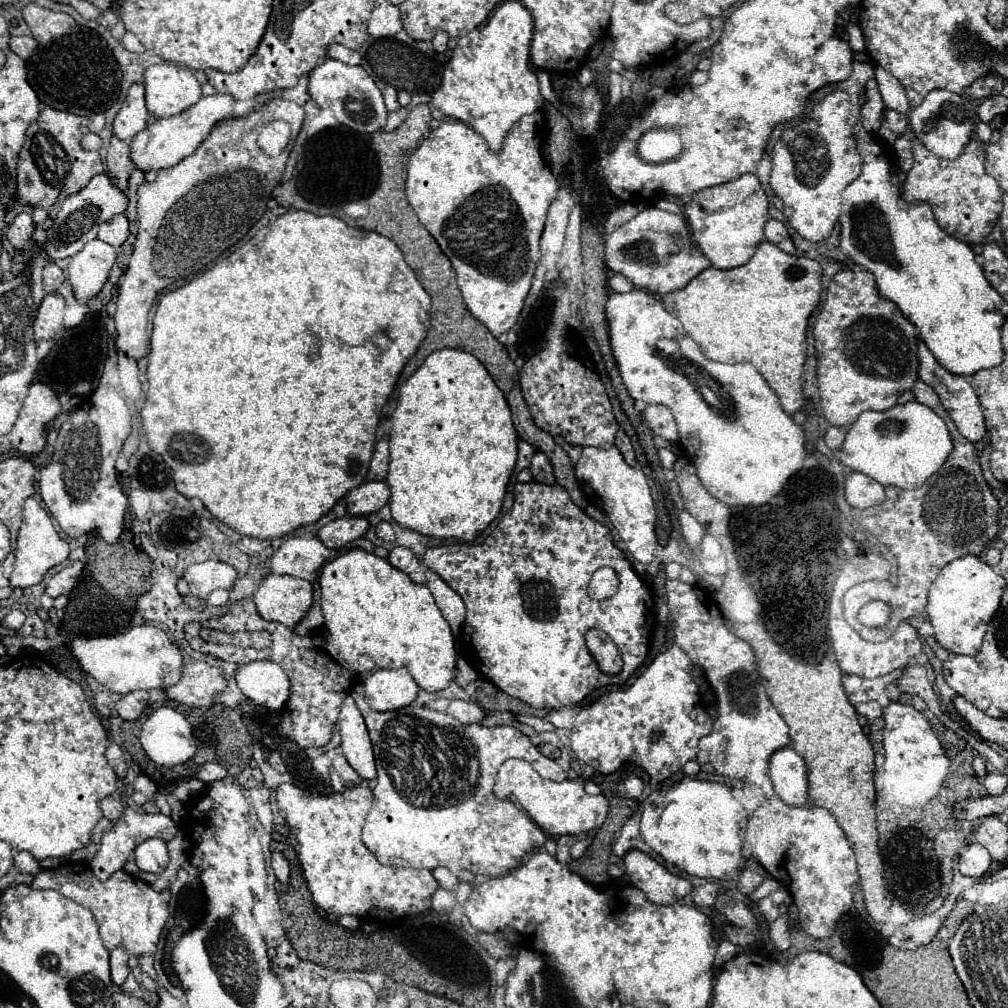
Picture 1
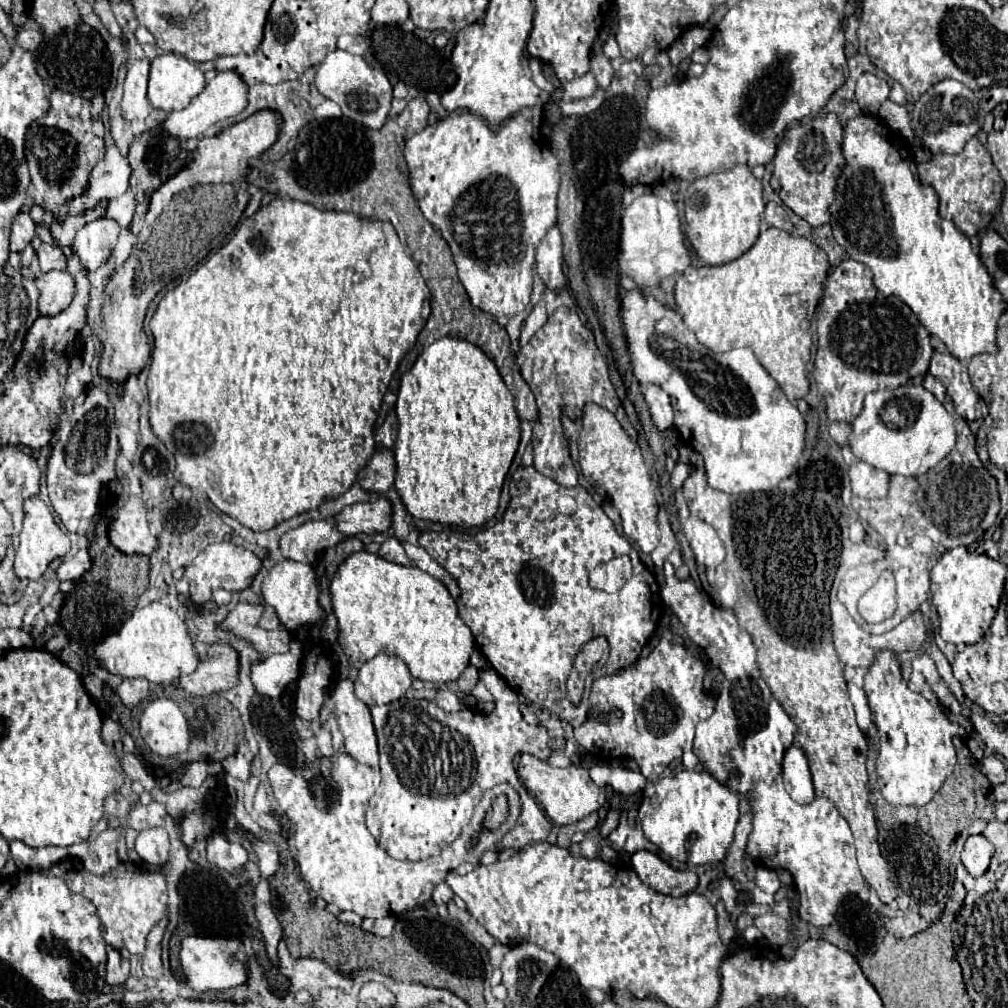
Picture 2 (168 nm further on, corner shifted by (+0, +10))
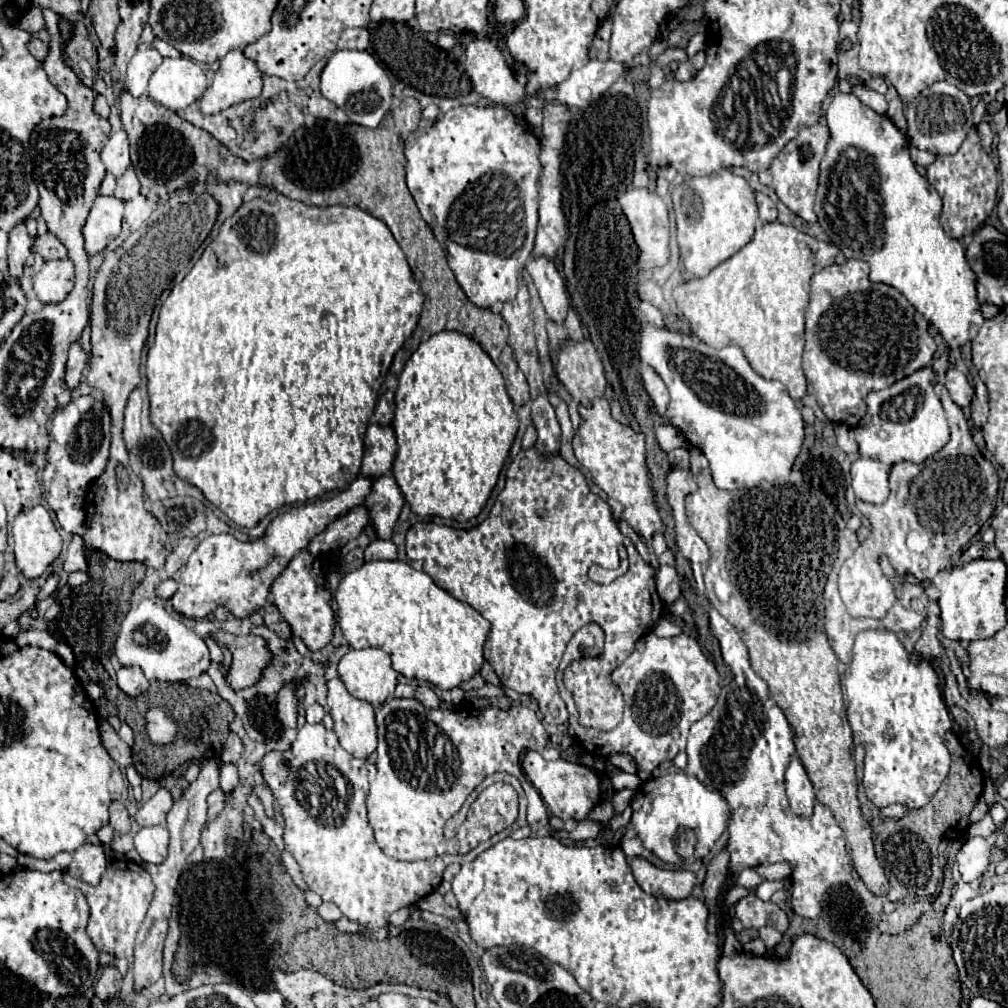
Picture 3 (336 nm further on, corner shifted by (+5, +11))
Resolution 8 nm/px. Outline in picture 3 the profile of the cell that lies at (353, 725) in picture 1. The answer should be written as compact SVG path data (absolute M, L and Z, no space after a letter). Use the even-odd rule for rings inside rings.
M340 678L328 682L328 706L342 748L354 758L368 758L374 754L376 722L372 706L364 700L352 698Z

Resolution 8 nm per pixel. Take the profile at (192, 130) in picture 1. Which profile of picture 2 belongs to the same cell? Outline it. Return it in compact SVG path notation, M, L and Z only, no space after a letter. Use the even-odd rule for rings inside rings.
M221 71L207 83L207 87L191 101L191 105L187 109L169 113L169 117L165 119L163 127L173 137L179 137L181 141L189 143L189 141L197 139L207 127L211 127L211 125L215 125L219 121L225 121L229 117L239 115L245 107L247 107L247 85L245 85L245 81L241 81L239 73Z

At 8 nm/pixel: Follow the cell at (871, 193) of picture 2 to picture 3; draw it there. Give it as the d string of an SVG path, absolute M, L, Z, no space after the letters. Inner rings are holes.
M836 94L826 112L826 124L830 128L830 142L826 148L826 156L820 164L820 184L816 194L816 214L818 224L828 234L830 242L838 246L846 258L866 260L870 264L870 280L888 284L900 290L906 300L936 328L936 332L946 340L952 350L962 348L972 342L984 324L984 316L980 312L978 302L978 278L968 266L964 256L964 246L950 238L940 226L940 210L942 200L936 188L928 184L924 176L918 174L914 162L908 154L908 140L886 116L872 112L872 108L864 106L854 94ZM844 162L858 164L862 168L864 178L868 178L870 186L864 192L856 192L852 188L850 176L844 170ZM844 190L850 194L850 202L844 204Z

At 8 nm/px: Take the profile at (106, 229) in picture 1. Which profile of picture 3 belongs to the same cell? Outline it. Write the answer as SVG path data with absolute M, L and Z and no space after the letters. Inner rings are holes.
M130 166L130 168L128 168L128 172L124 172L124 176L118 180L118 186L116 186L114 196L116 196L118 200L128 202L128 200L136 198L136 196L138 196L138 192L140 192L140 182L138 182L136 174L132 172L132 166Z

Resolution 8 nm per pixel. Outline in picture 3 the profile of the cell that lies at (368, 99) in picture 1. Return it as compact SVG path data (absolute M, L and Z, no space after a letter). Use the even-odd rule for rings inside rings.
M336 50L320 74L320 92L346 112L346 116L366 128L376 128L392 104L392 86L386 70L368 52Z

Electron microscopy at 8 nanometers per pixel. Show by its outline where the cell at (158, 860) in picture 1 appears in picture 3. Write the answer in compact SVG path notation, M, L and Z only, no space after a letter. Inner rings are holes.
M164 826L140 828L134 836L134 846L144 862L160 864L168 854L168 830Z

